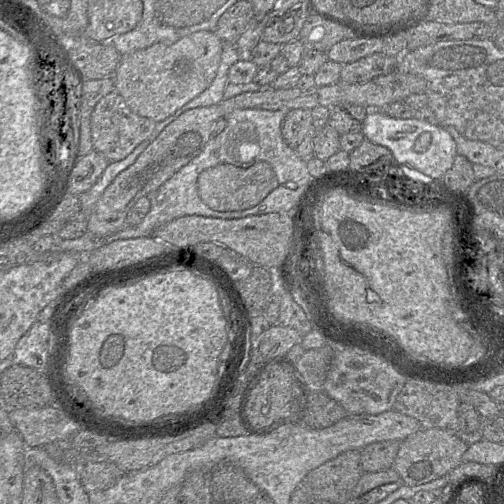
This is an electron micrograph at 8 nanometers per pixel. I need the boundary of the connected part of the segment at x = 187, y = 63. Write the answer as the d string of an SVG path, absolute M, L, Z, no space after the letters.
M197 31L174 43L155 43L121 56L113 74L114 89L138 116L160 122L194 99L214 80L224 43L213 31Z

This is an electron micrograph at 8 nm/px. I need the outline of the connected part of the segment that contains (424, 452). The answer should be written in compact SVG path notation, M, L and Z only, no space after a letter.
M441 428L421 429L400 442L393 468L398 472L404 484L416 486L426 484L446 476L462 461L468 445L463 442L455 431Z

